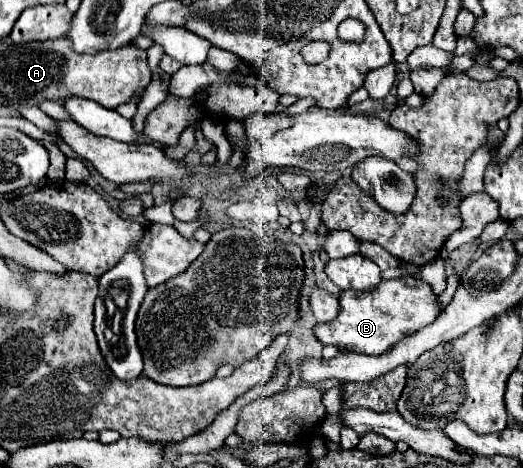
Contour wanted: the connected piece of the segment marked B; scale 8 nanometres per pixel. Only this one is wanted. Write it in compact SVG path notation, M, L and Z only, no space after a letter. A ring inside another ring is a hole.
M401 277L381 281L375 291L341 291L339 315L325 325L315 325L315 337L323 345L335 345L339 349L381 355L387 347L393 347L397 339L413 335L423 325L433 321L439 313L437 295L431 287L415 277Z

